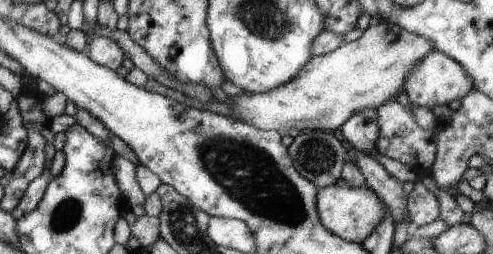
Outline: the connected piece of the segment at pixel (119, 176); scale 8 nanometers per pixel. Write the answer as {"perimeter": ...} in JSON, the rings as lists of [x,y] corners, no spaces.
{"perimeter":[[[113,156],[113,173],[115,174],[118,188],[127,199],[130,211],[137,217],[145,215],[143,205],[146,195],[141,191],[140,183],[136,178],[137,165],[130,160],[119,156]]]}

